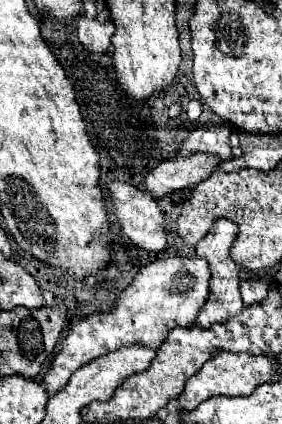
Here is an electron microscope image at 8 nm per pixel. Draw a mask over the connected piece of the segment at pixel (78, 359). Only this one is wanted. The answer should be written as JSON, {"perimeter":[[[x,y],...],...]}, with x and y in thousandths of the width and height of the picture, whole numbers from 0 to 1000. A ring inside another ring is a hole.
{"perimeter":[[[571,606],[528,625],[514,625],[507,634],[486,639],[472,667],[457,677],[443,677],[422,700],[408,705],[394,733],[379,738],[330,738],[330,743],[309,743],[301,752],[273,757],[252,776],[245,776],[245,795],[230,795],[223,814],[216,814],[216,828],[188,842],[181,861],[174,861],[174,875],[160,880],[152,889],[152,917],[167,922],[167,936],[174,932],[195,932],[195,922],[223,917],[223,908],[238,903],[238,894],[280,870],[294,866],[301,856],[323,856],[330,847],[394,833],[394,828],[415,828],[422,818],[457,818],[457,814],[500,814],[500,818],[535,818],[535,823],[557,823],[564,809],[578,809],[578,800],[592,795],[592,785],[613,776],[613,771],[670,771],[706,729],[720,724],[734,696],[741,696],[741,625],[727,611],[706,611],[706,606]]]}

